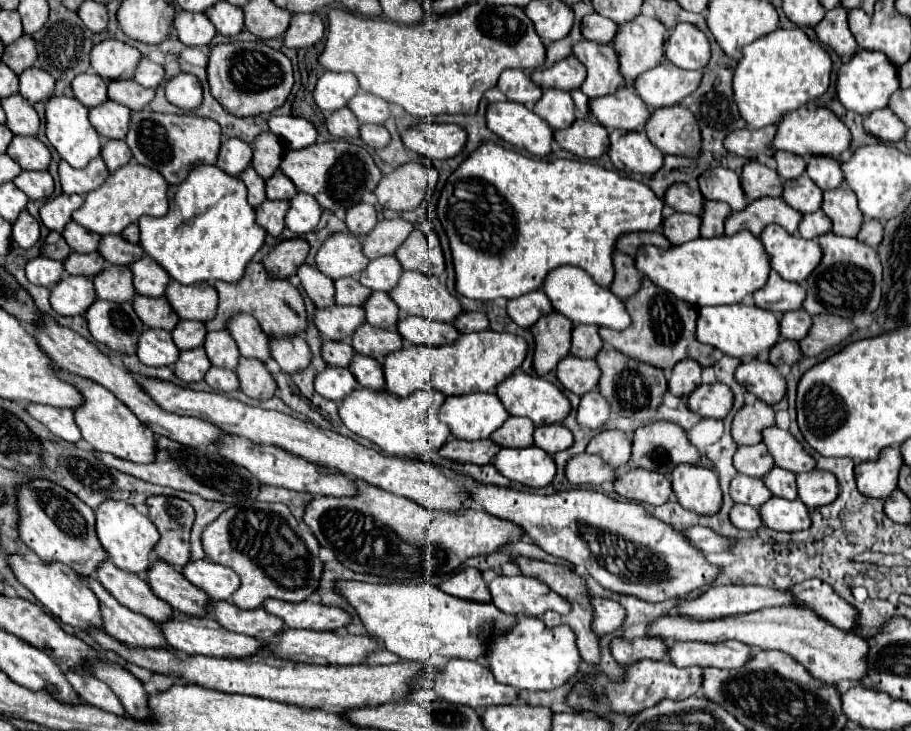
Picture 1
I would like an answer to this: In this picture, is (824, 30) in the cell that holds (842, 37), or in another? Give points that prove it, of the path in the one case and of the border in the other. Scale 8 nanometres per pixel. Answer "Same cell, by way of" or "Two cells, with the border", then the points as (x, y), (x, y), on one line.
Same cell, by way of (833, 35)

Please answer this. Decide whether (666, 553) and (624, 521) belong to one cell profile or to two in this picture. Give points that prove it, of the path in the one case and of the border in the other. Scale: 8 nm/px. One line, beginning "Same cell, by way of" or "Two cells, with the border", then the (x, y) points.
Same cell, by way of (654, 548), (651, 527)

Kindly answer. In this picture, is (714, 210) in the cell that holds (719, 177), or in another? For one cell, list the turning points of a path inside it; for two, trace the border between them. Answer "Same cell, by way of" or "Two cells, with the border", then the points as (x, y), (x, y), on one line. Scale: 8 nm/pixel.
Two cells, with the border (704, 200), (722, 201), (723, 203), (729, 205), (732, 211)

